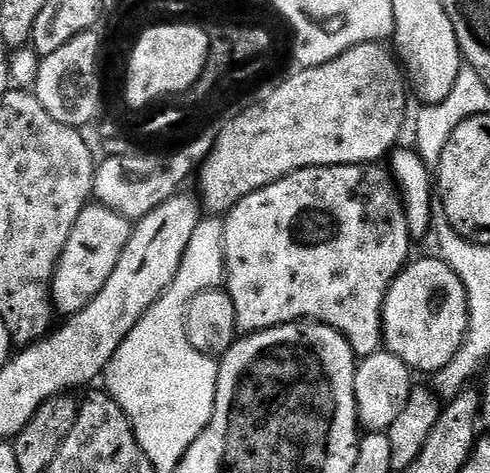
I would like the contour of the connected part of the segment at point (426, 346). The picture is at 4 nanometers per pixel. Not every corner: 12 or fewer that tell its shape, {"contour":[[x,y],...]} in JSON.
{"contour":[[439,256],[386,295],[383,348],[437,373],[466,337],[466,287]]}

